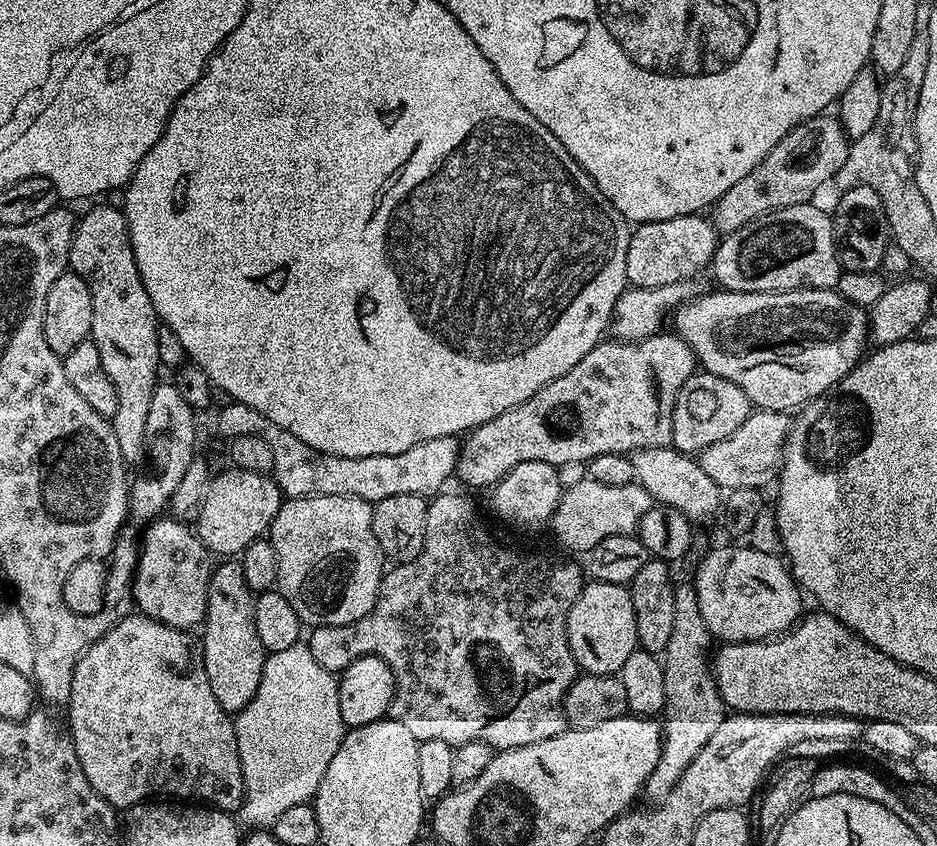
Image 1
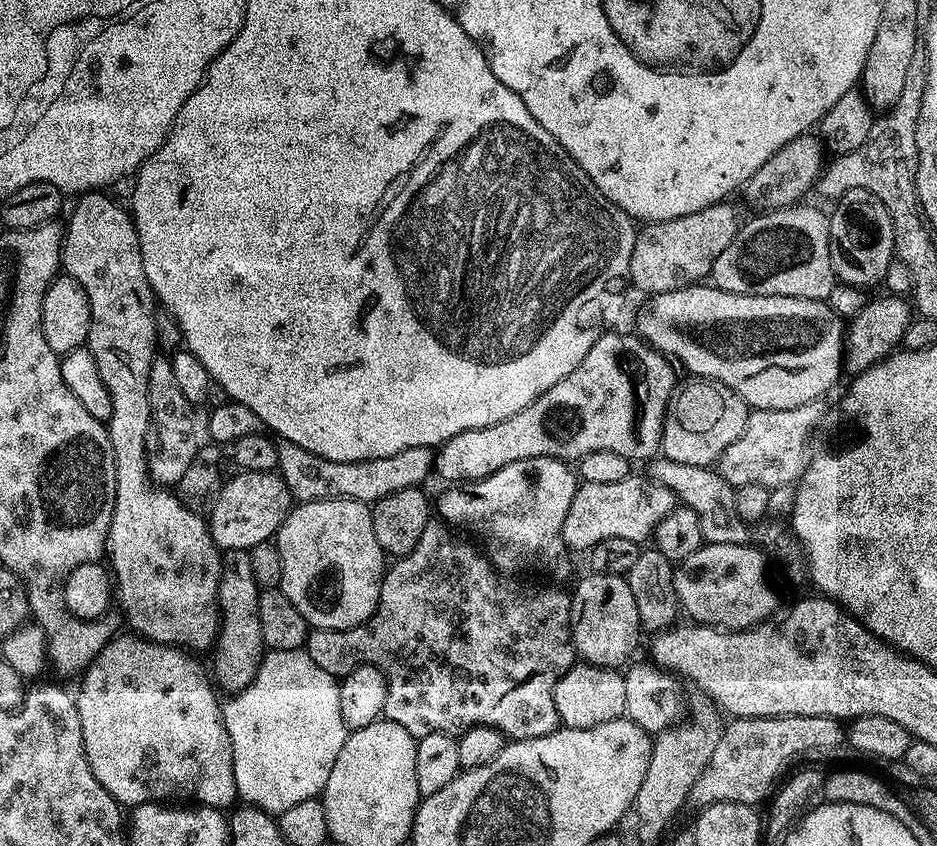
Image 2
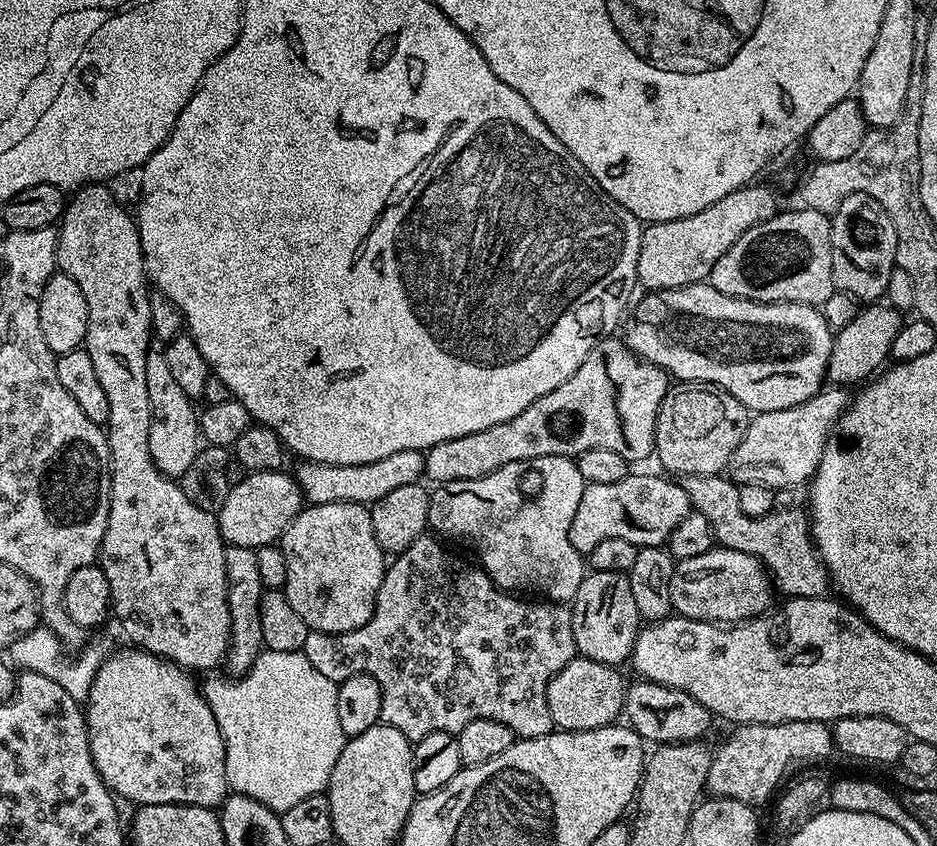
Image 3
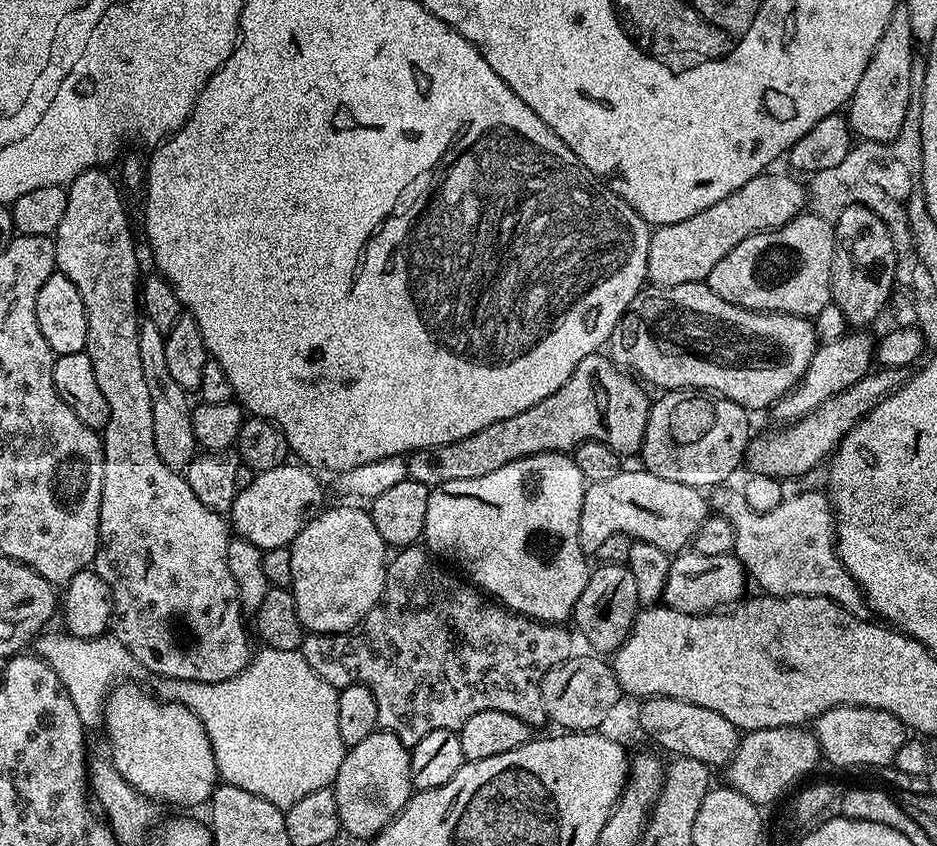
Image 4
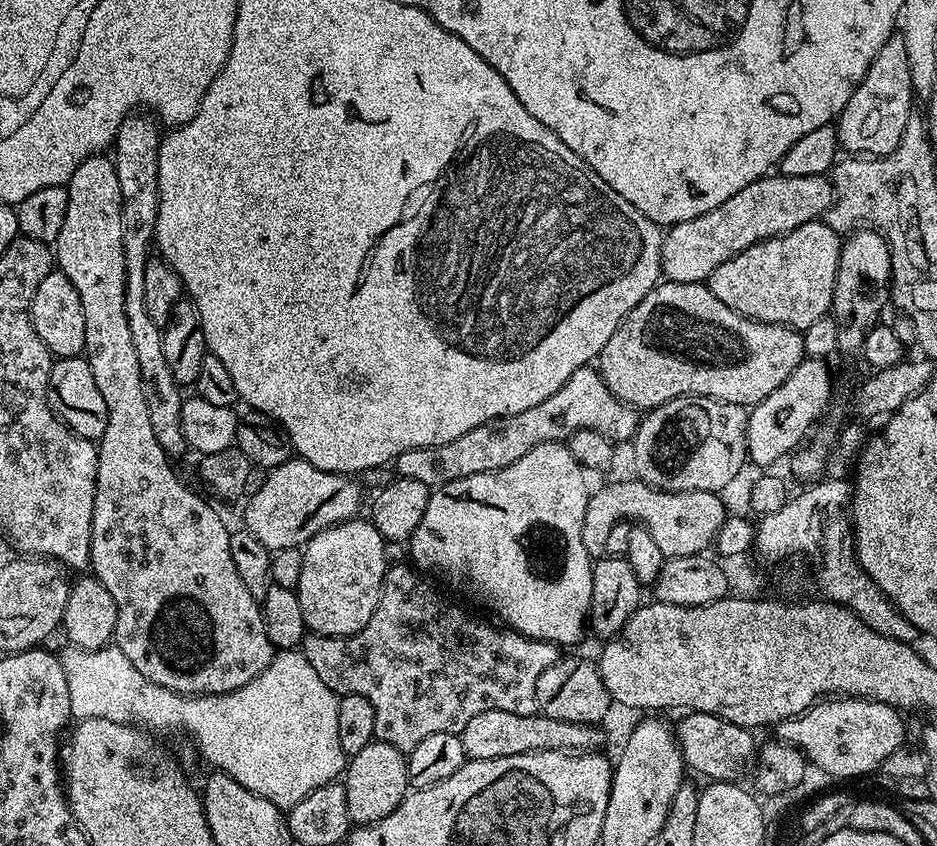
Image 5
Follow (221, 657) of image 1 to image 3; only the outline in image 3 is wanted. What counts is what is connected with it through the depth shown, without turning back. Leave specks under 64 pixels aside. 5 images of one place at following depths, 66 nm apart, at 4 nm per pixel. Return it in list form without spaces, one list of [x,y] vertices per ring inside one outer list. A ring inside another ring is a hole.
[[[227,545],[224,549],[226,574],[228,575],[228,610],[232,625],[228,655],[224,658],[223,667],[228,668],[227,675],[232,678],[245,676],[254,666],[264,648],[262,622],[260,621],[260,599],[264,597],[265,586],[258,578],[258,558],[255,548]]]

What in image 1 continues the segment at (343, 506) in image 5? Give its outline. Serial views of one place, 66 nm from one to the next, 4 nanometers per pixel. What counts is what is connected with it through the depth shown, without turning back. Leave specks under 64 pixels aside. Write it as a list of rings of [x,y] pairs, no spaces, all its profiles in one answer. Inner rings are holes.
[[[232,466],[229,472],[218,471],[211,477],[194,531],[209,553],[232,558],[246,550],[250,542],[261,539],[271,529],[282,503],[282,493],[272,476],[254,474]]]

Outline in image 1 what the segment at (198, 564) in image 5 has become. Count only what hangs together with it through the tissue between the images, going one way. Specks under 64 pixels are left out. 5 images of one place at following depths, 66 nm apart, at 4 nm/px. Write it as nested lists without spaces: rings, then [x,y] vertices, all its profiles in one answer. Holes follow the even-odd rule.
[[[100,204],[89,210],[85,216],[79,217],[76,233],[70,246],[68,268],[86,282],[90,290],[90,306],[92,307],[92,335],[94,346],[98,346],[98,354],[102,358],[102,367],[110,374],[110,382],[114,382],[114,390],[118,390],[118,411],[110,418],[114,438],[118,438],[118,450],[122,450],[122,458],[132,462],[146,452],[144,435],[146,434],[146,414],[150,414],[150,398],[154,394],[158,377],[162,372],[158,362],[158,317],[150,302],[150,294],[146,294],[146,286],[142,286],[142,278],[138,274],[138,262],[134,258],[134,250],[128,233],[128,223],[119,207],[111,208],[108,204]],[[156,518],[142,535],[139,545],[140,560],[137,562],[136,576],[132,584],[135,607],[143,615],[152,620],[162,622],[170,628],[192,630],[192,627],[203,625],[204,616],[208,612],[208,580],[214,571],[213,565],[208,565],[210,553],[195,531],[187,523],[181,523],[173,518],[160,520]]]

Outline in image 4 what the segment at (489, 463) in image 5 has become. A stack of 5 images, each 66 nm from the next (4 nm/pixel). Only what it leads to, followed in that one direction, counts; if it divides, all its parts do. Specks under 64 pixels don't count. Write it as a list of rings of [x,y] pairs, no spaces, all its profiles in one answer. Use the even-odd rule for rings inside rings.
[[[595,352],[582,358],[582,362],[578,362],[574,374],[570,374],[570,378],[566,378],[566,382],[562,382],[562,386],[558,386],[554,394],[522,410],[522,414],[514,414],[514,418],[494,422],[458,442],[439,444],[437,448],[420,448],[417,452],[411,453],[407,457],[408,475],[431,490],[442,482],[466,482],[466,478],[482,478],[482,474],[491,474],[502,466],[510,466],[510,462],[518,458],[543,452],[568,454],[587,440],[602,442],[621,454],[639,453],[646,434],[650,407],[650,396],[647,396],[644,391],[646,391],[645,385],[637,377],[625,372],[623,368],[616,367],[607,355]]]

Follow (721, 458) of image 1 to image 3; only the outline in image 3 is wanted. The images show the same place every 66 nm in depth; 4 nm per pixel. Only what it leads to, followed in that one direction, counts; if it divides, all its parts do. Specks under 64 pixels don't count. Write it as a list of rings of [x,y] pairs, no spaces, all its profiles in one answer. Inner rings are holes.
[[[828,386],[798,406],[753,415],[748,421],[742,442],[738,442],[738,450],[734,450],[730,458],[727,475],[737,485],[753,484],[773,490],[807,485],[816,474],[824,444],[849,403],[850,392],[847,387]]]

